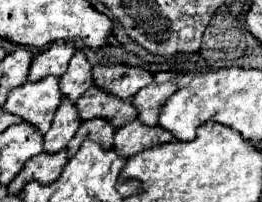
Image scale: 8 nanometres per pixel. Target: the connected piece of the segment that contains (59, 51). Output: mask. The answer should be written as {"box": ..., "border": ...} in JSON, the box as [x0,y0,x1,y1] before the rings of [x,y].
{"box":[27,42,75,82],"border":[[[69,42],[51,44],[47,50],[39,52],[33,58],[33,64],[31,64],[27,80],[35,82],[35,80],[41,80],[41,78],[45,78],[49,74],[61,76],[67,70],[67,64],[69,64],[73,52],[75,52],[75,48]]]}

